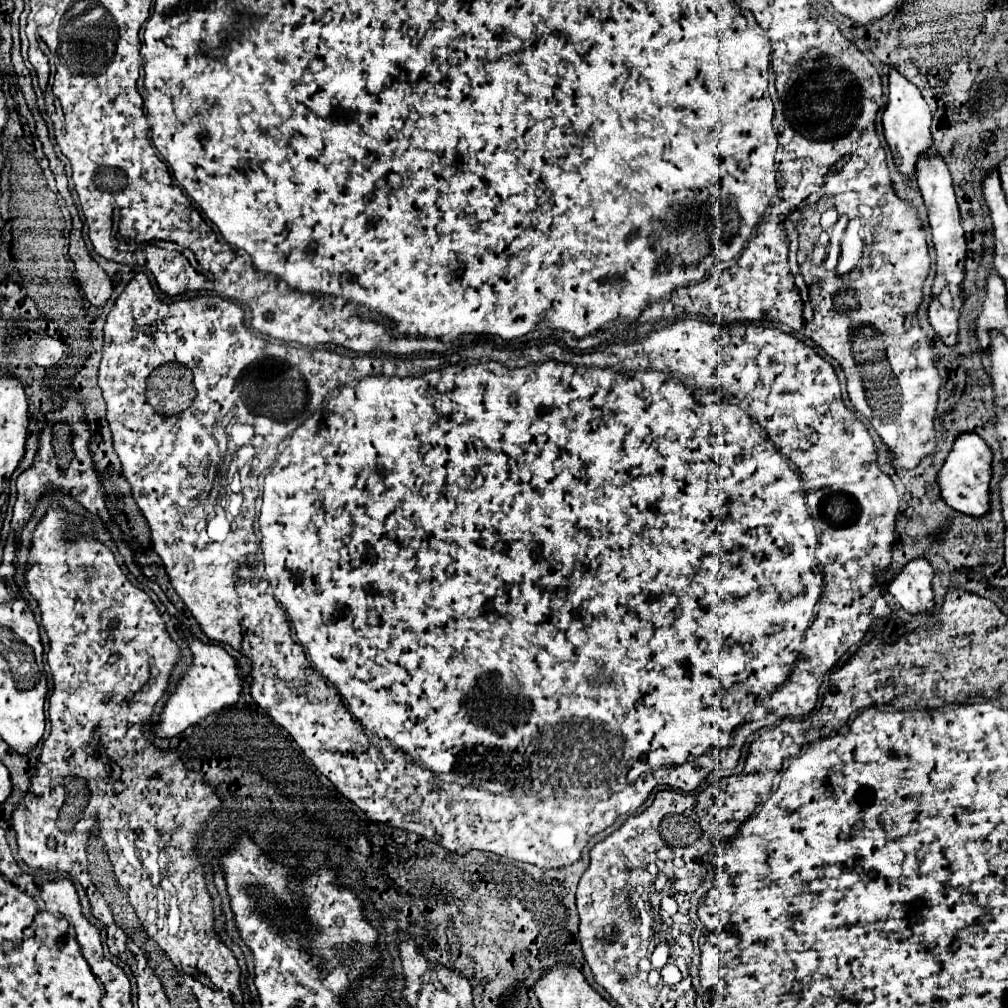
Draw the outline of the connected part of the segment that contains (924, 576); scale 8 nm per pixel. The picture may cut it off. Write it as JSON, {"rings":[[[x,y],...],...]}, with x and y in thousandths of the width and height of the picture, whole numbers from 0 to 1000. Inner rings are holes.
{"rings":[[[918,554],[902,558],[880,581],[880,587],[902,609],[926,609],[928,589],[924,583],[926,563]]]}

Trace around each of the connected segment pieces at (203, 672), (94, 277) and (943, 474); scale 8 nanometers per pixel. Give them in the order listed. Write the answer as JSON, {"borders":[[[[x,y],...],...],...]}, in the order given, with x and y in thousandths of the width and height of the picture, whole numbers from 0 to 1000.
{"borders":[[[[189,635],[188,643],[191,649],[191,657],[184,671],[178,673],[174,685],[164,696],[158,716],[150,722],[150,726],[158,732],[172,732],[189,718],[195,718],[197,714],[207,710],[209,706],[217,706],[219,702],[229,700],[237,694],[239,673],[235,669],[233,655],[225,649],[225,645],[213,639],[201,639],[199,635]]],[[[72,238],[68,240],[68,254],[74,260],[74,274],[86,294],[86,298],[92,304],[102,304],[110,294],[110,278],[104,272],[104,268],[88,254],[88,248],[84,244],[84,238],[80,238],[80,244],[72,244]]],[[[967,429],[961,431],[953,431],[947,440],[945,446],[941,448],[934,468],[932,468],[932,482],[934,482],[934,490],[936,496],[949,508],[971,514],[977,512],[981,508],[981,478],[985,472],[985,448],[983,444],[977,440],[977,437],[973,433],[969,433]]]]}

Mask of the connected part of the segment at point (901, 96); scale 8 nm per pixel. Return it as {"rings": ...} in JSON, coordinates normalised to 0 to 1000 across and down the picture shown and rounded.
{"rings":[[[890,69],[882,71],[882,103],[876,111],[876,127],[878,139],[886,151],[886,159],[890,169],[898,177],[906,177],[910,171],[910,159],[924,149],[924,109],[916,99],[912,87],[896,77]]]}

